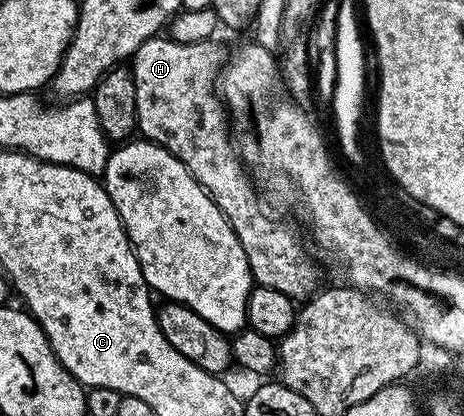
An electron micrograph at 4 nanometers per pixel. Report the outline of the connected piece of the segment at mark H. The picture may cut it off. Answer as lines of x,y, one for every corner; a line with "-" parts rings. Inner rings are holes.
168,36
149,38
131,59
137,128
148,141
174,154
209,193
231,224
239,244
243,244
254,283
280,290
284,278
301,278
311,273
313,266
297,262
301,258
300,240
268,218
234,143
229,143
231,126
217,87
226,62
227,50
217,40
183,44

